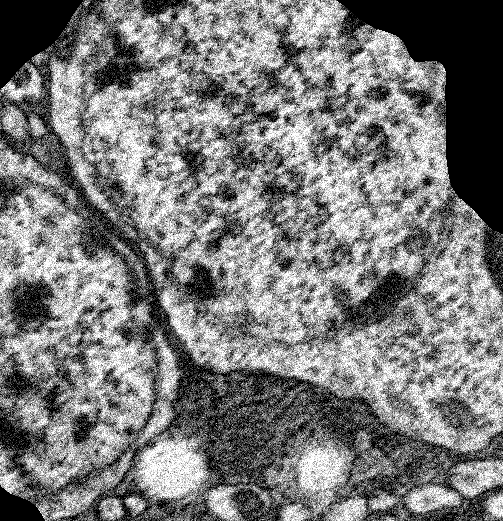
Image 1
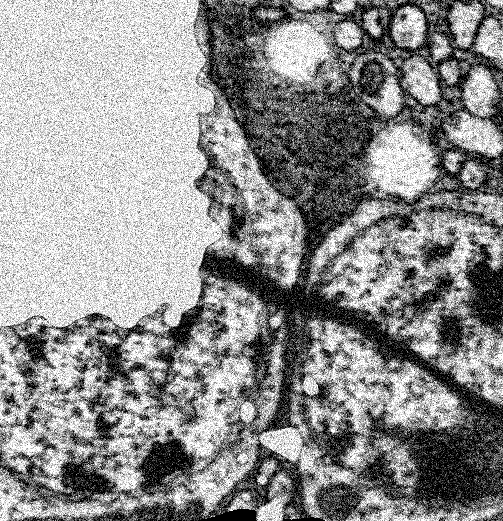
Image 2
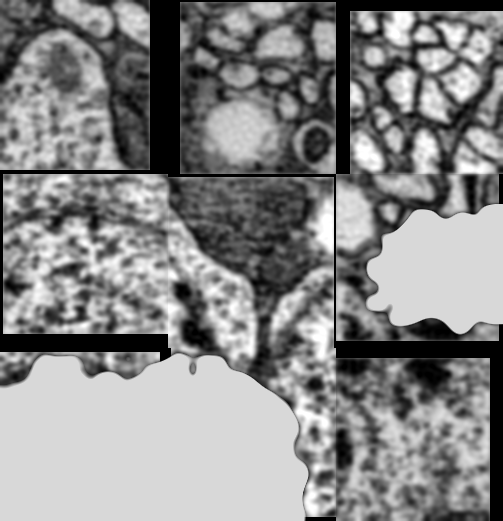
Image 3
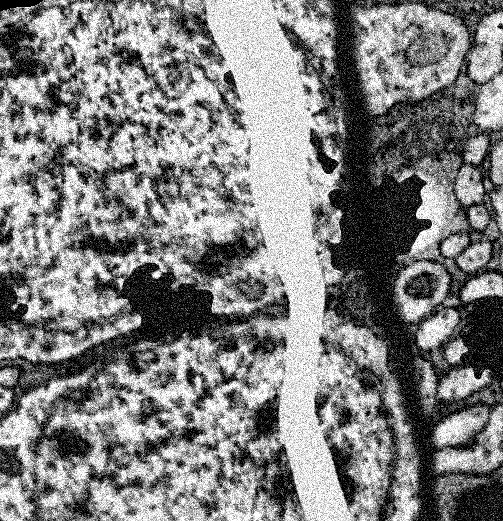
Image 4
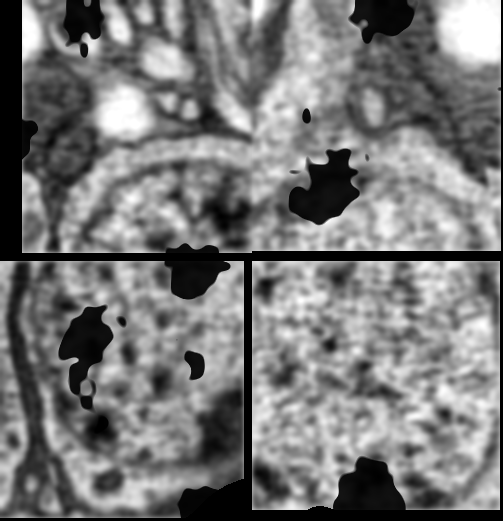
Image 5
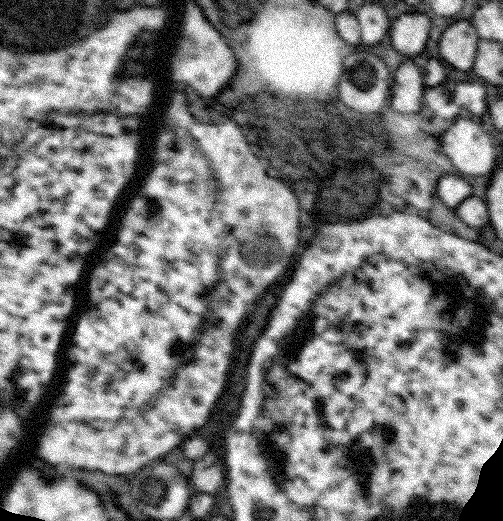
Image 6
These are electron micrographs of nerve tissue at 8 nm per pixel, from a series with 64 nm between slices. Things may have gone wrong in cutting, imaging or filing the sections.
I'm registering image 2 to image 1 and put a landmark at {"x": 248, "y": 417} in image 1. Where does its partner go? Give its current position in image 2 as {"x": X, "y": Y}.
{"x": 310, "y": 147}

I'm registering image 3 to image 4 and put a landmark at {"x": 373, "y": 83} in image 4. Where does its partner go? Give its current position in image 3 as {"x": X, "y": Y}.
{"x": 75, "y": 120}

